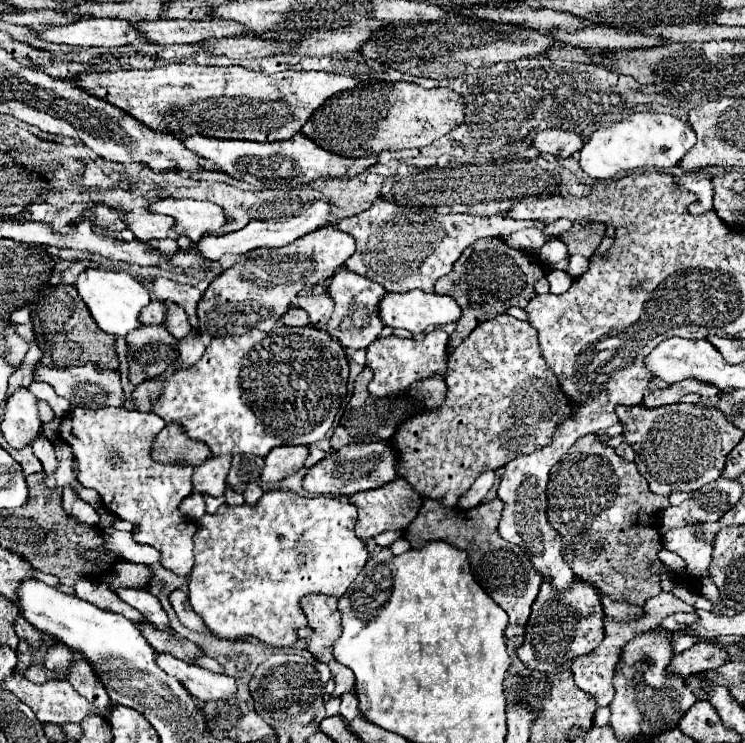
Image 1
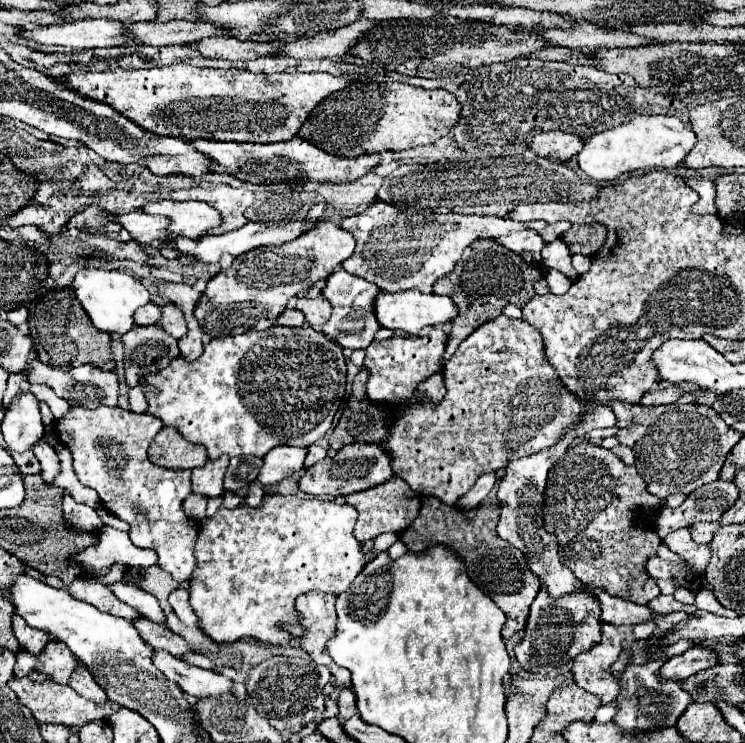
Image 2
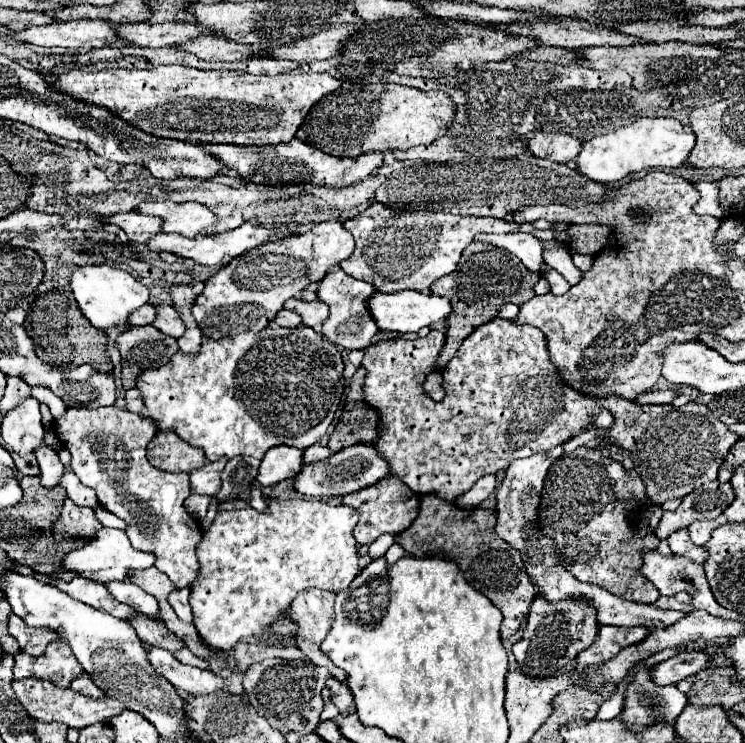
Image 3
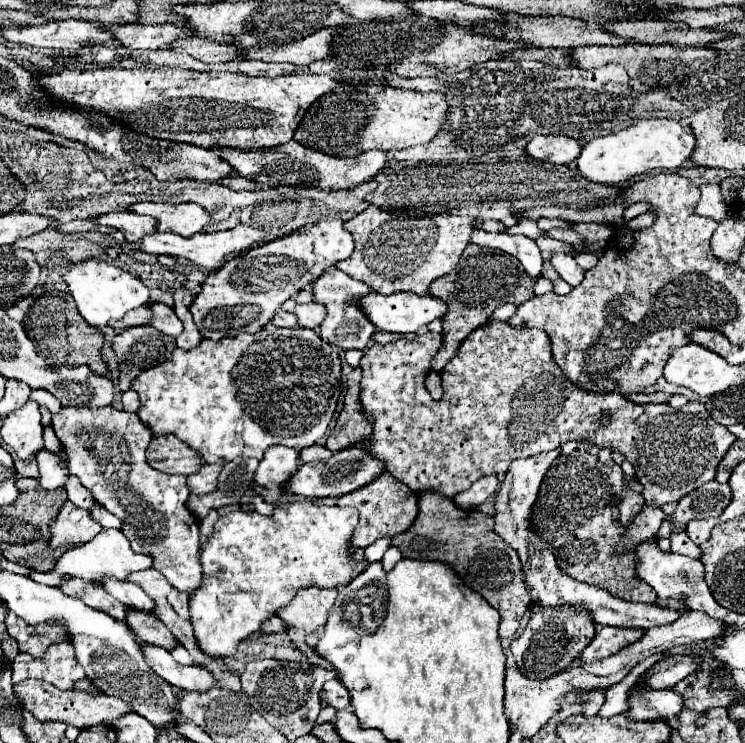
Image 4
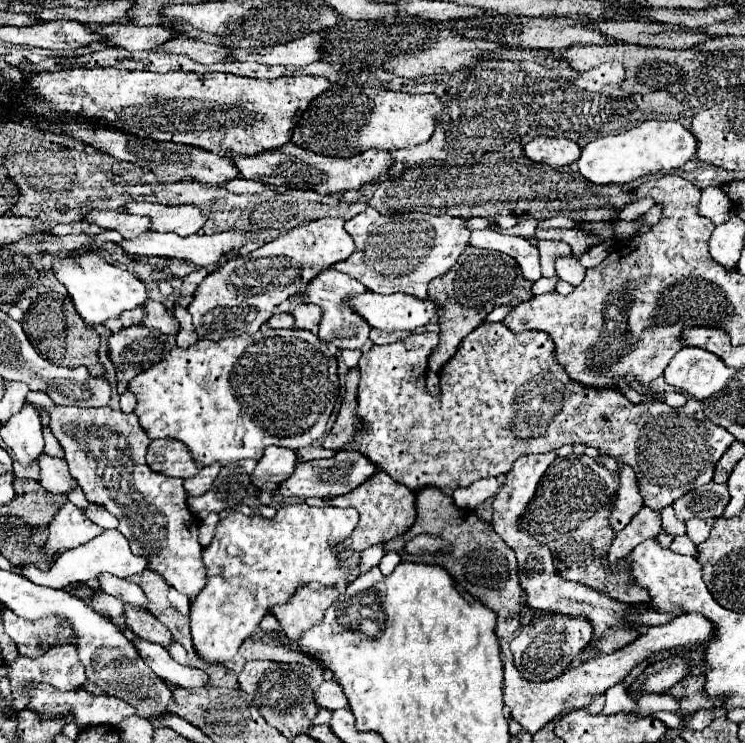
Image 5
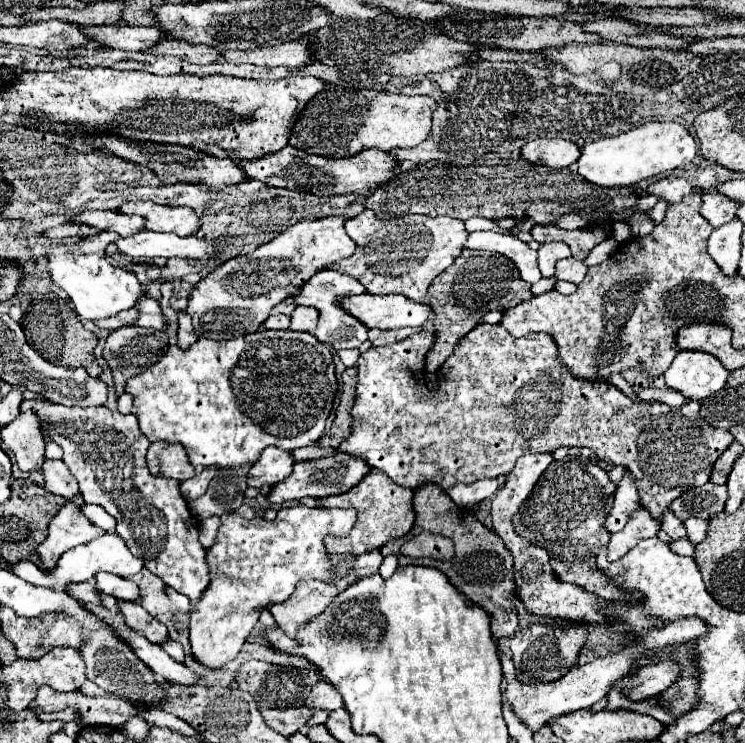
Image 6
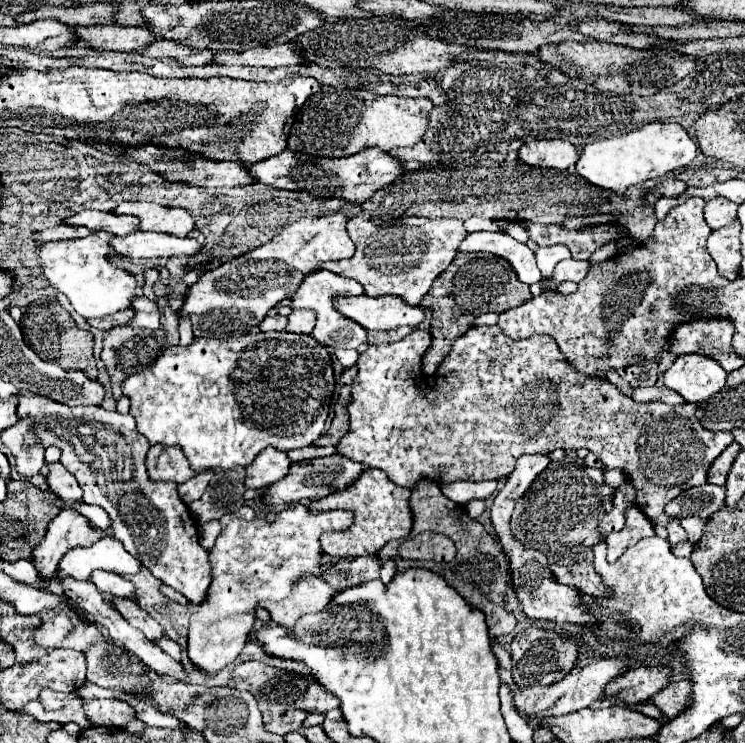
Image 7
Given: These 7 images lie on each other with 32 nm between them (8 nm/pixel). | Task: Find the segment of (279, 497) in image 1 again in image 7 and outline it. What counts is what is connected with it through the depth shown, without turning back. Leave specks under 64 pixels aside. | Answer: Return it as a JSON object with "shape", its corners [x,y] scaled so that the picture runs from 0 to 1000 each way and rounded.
{"shape":[[[395,678],[384,686],[379,686],[370,694],[368,705],[360,705],[357,700],[341,697],[336,703],[325,697],[309,697],[306,708],[295,716],[290,735],[282,740],[282,759],[285,759],[285,786],[282,797],[277,802],[277,813],[263,816],[263,824],[255,832],[255,848],[252,848],[252,886],[255,891],[271,902],[277,910],[293,907],[298,899],[303,899],[309,891],[317,888],[317,883],[325,875],[325,867],[330,867],[333,853],[341,845],[344,826],[341,816],[349,808],[365,805],[365,808],[379,808],[389,799],[392,786],[405,775],[408,770],[416,770],[421,775],[432,775],[432,751],[435,743],[430,738],[430,719],[435,713],[464,713],[470,708],[470,689],[435,689],[435,692],[416,692],[411,681]]]}

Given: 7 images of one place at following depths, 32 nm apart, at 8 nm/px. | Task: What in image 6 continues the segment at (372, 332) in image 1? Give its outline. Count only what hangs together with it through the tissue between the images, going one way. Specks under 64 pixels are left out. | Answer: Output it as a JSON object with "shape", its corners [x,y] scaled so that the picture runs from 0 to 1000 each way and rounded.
{"shape":[[[430,363],[419,374],[413,374],[411,382],[405,382],[400,398],[395,401],[395,409],[419,412],[427,417],[427,439],[424,439],[421,450],[427,458],[432,458],[432,463],[443,463],[451,471],[483,468],[483,463],[491,460],[491,455],[494,455],[491,439],[481,436],[481,431],[475,431],[472,425],[464,425],[464,420],[459,420],[459,415],[454,415],[454,404],[459,398],[472,398],[472,396],[486,396],[486,382],[481,377],[475,377],[464,369],[454,369],[448,363]]]}

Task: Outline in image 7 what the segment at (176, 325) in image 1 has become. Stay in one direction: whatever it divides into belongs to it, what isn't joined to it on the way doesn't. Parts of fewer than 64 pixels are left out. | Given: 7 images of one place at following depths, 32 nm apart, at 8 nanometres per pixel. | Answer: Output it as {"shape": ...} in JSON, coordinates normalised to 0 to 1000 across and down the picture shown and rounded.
{"shape":[[[185,398],[177,404],[177,417],[180,417],[180,431],[174,431],[174,439],[188,439],[188,441],[212,441],[215,423],[212,423],[212,409],[207,404],[199,404],[196,398]]]}

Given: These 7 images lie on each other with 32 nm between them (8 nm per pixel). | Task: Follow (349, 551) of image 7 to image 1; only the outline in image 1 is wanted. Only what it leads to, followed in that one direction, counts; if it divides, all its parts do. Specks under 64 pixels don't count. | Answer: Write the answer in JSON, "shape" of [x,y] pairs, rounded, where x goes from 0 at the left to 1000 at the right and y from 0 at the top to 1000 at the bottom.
{"shape":[[[529,643],[526,649],[502,659],[472,665],[467,673],[481,684],[483,694],[478,703],[478,721],[489,729],[518,713],[545,713],[566,681],[566,670],[561,668],[561,662],[556,662],[556,657],[540,643]]]}

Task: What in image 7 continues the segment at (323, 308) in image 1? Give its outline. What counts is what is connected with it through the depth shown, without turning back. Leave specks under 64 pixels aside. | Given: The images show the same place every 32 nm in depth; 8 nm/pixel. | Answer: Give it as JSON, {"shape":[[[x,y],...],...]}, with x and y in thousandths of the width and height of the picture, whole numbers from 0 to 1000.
{"shape":[[[400,417],[387,425],[387,439],[384,447],[397,447],[397,450],[416,450],[416,441],[421,441],[421,420]]]}

